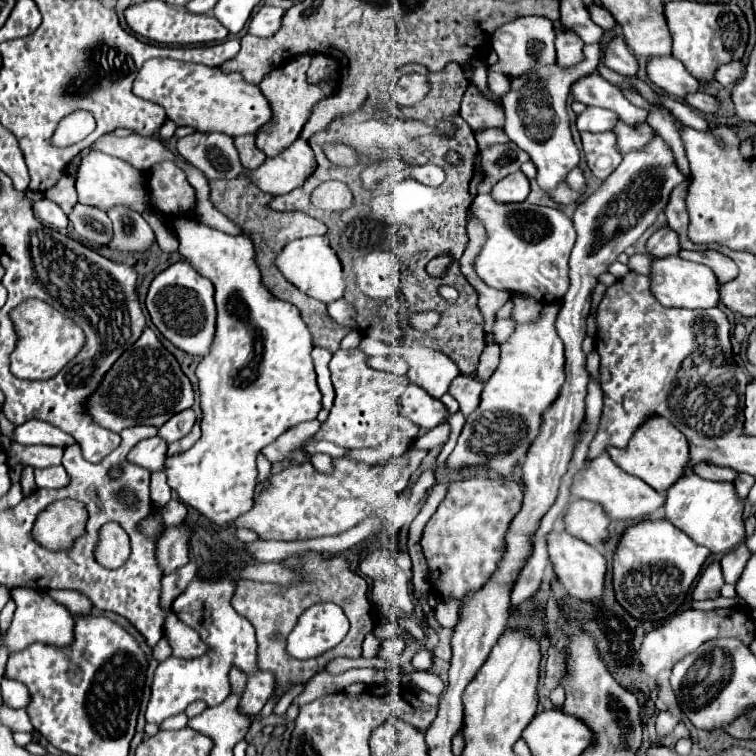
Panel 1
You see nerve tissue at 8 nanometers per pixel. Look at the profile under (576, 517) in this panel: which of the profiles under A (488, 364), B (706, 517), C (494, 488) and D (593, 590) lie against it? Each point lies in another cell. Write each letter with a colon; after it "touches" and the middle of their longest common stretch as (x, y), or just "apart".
A: apart
B: apart
C: apart
D: touches (578, 537)

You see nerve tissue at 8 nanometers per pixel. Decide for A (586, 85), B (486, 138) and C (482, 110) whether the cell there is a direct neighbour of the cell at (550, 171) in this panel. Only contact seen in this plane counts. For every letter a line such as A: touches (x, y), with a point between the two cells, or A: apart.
A: touches (578, 78)
B: touches (506, 135)
C: touches (503, 114)

